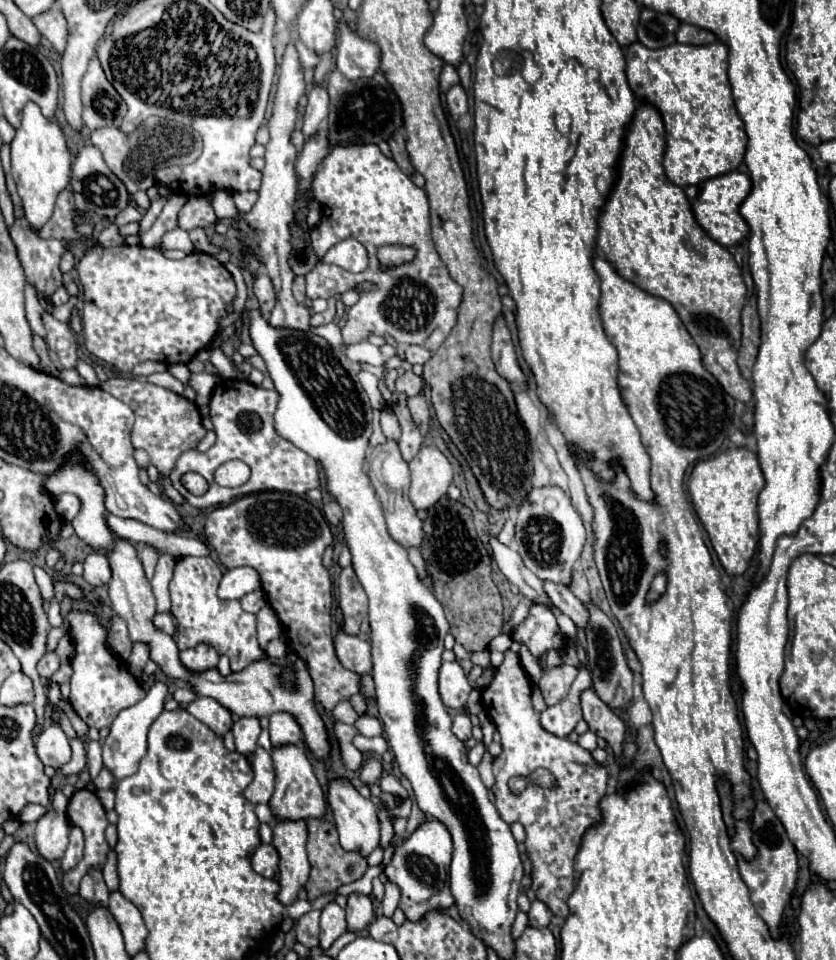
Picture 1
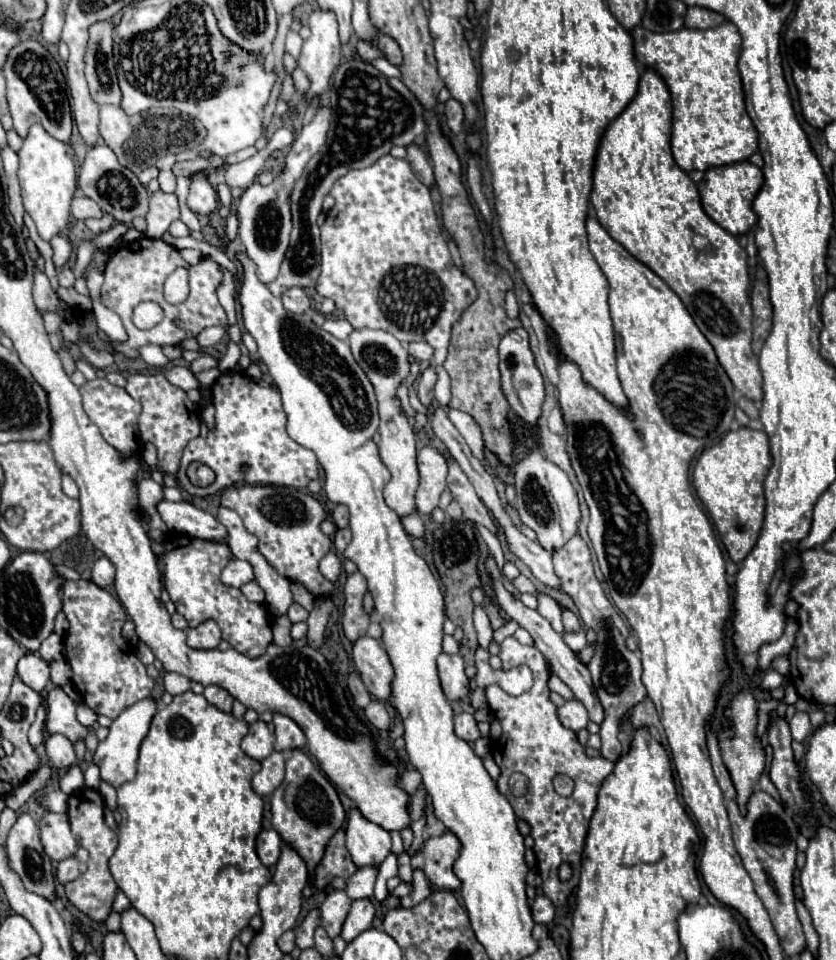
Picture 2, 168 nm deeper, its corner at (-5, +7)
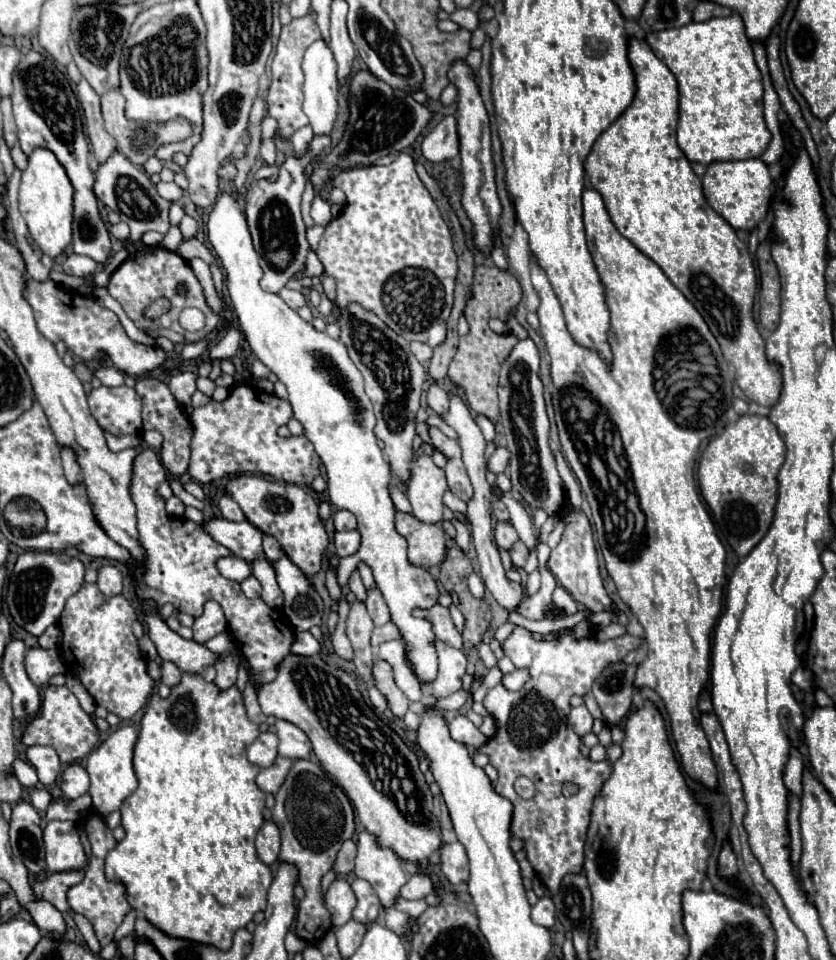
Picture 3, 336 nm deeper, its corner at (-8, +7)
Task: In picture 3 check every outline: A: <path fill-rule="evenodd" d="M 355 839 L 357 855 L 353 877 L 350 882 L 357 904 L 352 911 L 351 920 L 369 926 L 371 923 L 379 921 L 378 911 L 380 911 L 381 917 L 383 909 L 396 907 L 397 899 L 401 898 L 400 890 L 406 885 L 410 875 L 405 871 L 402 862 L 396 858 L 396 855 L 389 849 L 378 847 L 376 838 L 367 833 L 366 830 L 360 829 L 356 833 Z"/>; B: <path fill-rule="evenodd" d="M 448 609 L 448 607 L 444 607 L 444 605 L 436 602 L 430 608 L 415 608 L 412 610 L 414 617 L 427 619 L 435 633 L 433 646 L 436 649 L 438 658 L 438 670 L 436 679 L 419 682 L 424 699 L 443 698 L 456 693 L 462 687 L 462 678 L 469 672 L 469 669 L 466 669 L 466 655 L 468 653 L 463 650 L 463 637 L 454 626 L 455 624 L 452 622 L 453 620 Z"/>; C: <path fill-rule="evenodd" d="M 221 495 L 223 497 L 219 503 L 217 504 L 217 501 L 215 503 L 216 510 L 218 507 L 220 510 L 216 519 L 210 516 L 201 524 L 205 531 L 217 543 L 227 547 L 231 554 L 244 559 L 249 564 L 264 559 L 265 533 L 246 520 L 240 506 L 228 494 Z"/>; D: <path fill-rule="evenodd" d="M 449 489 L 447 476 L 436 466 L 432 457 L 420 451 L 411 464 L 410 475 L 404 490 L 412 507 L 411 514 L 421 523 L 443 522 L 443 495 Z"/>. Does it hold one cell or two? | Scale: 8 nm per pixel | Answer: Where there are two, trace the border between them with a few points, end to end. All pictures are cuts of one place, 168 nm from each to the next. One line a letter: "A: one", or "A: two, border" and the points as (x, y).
A: two, border (353, 877), (362, 878), (371, 886), (382, 909)
B: two, border (435, 638), (437, 637), (450, 646), (462, 650)
C: two, border (218, 516), (235, 522), (245, 520)
D: one

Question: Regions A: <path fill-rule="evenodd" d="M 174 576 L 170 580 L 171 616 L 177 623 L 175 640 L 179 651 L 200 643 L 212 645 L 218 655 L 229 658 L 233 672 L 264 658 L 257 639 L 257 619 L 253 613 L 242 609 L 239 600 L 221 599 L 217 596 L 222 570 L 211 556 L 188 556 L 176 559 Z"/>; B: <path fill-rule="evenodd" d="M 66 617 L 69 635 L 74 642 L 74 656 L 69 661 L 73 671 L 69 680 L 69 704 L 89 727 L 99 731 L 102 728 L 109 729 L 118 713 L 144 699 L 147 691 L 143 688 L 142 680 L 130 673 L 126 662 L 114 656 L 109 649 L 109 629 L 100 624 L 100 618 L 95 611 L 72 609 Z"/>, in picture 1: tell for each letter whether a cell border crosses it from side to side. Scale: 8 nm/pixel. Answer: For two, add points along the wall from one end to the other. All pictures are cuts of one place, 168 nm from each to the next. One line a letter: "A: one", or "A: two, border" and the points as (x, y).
A: one
B: one

